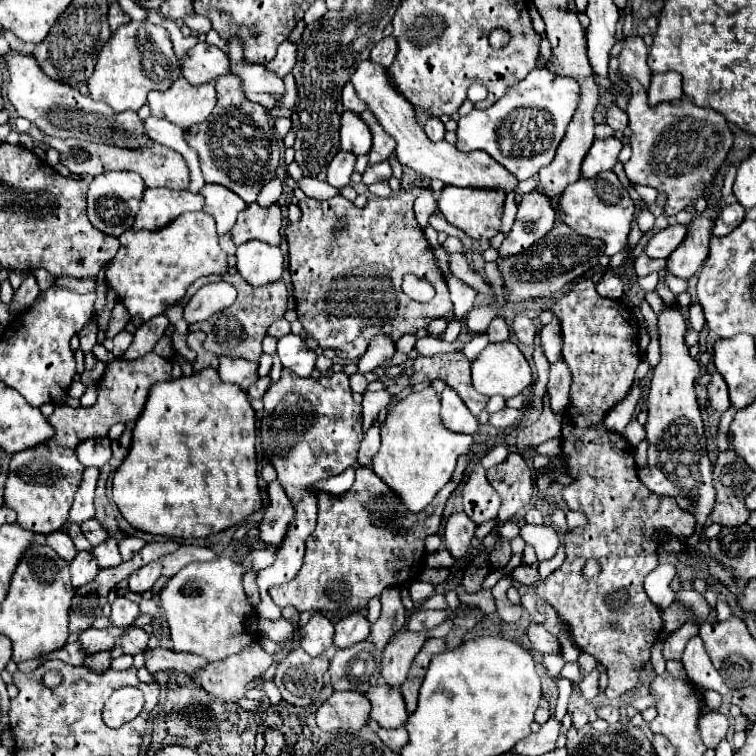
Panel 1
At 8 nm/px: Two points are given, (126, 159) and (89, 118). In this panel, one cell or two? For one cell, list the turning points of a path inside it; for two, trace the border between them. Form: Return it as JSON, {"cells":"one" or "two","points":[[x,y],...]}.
{"cells":"two","points":[[32,125],[36,125],[48,136],[61,139],[77,138],[78,140],[104,143],[132,150],[145,148],[151,145],[151,141]]}

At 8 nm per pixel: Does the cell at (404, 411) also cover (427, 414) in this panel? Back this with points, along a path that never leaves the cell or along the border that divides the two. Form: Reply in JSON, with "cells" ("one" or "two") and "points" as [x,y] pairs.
{"cells":"one","points":[[416,418]]}

